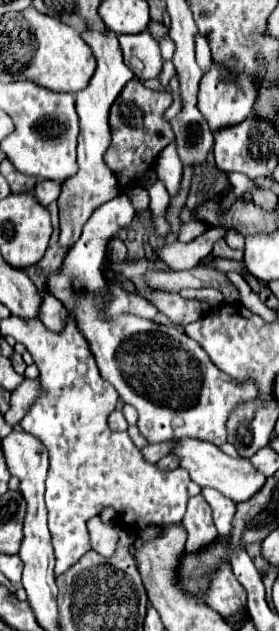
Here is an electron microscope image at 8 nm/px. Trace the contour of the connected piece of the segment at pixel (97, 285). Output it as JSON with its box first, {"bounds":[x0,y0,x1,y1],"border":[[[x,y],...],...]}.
{"bounds":[44,194,260,444],"border":[[[120,194],[94,210],[82,236],[64,258],[64,264],[48,274],[44,292],[58,298],[74,314],[76,326],[86,338],[102,378],[118,390],[126,404],[138,410],[138,428],[148,442],[196,438],[224,444],[228,416],[238,406],[260,398],[254,380],[238,382],[218,370],[208,354],[176,326],[162,326],[132,314],[104,316],[110,290],[100,266],[110,238],[116,236],[120,228],[128,228],[134,214],[126,194]]]}

